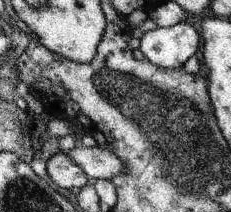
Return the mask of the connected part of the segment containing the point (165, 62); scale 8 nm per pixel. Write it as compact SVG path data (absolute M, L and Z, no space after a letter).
M195 19L181 20L170 27L145 31L139 50L151 64L164 69L181 69L186 60L199 48L199 34L195 31Z

